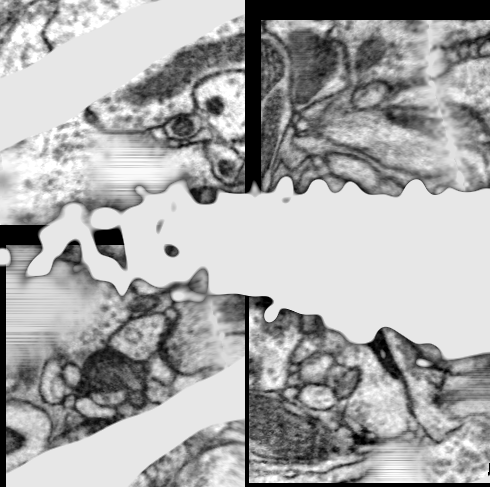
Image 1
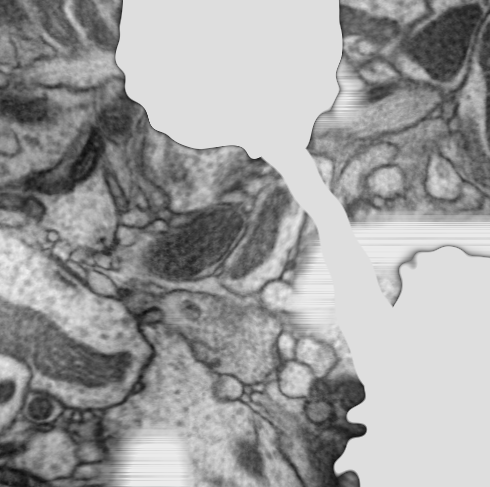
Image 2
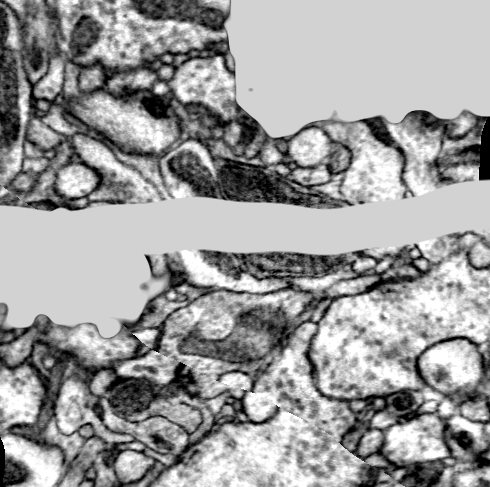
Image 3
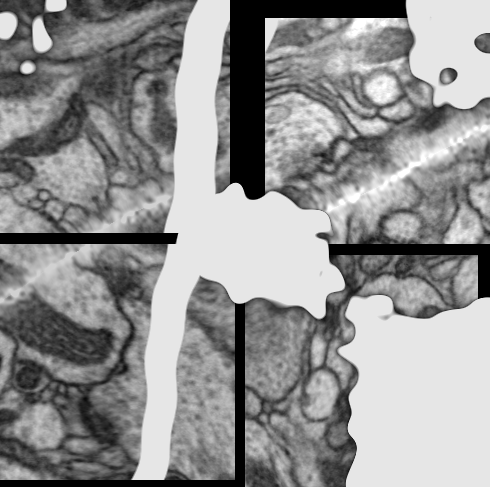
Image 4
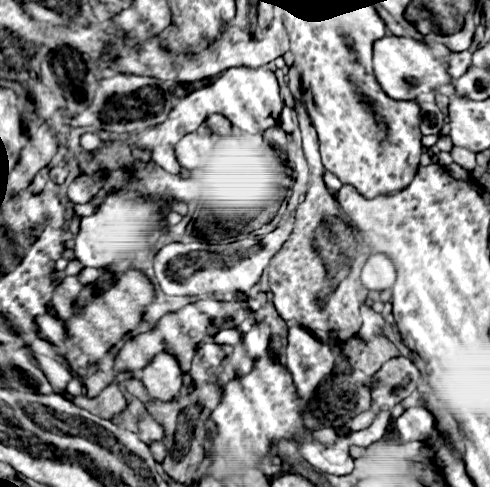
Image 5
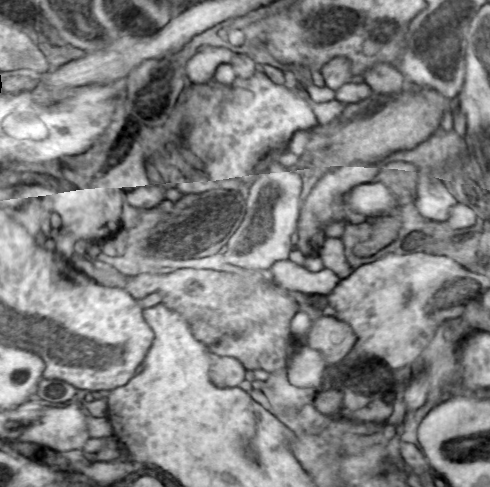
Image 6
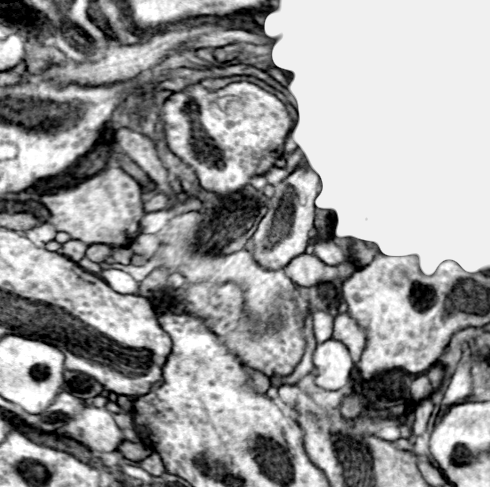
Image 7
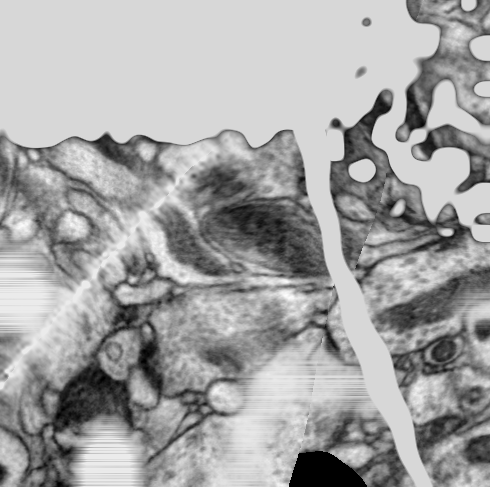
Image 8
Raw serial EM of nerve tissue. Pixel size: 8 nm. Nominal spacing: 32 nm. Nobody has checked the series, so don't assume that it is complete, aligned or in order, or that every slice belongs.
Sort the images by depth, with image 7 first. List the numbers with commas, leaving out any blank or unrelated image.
7, 4, 2, 6, 8, 1, 5, 3

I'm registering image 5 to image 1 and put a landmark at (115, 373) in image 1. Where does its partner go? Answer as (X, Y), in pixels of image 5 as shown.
(338, 395)

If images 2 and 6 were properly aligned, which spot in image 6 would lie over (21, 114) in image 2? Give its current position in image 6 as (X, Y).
(50, 109)

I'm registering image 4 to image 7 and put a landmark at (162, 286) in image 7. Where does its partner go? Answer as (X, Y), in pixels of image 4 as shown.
(119, 267)

